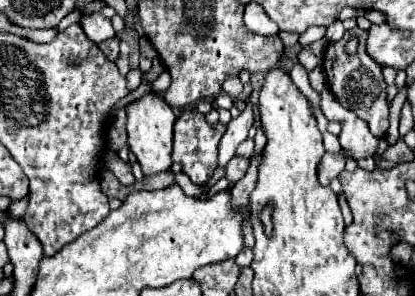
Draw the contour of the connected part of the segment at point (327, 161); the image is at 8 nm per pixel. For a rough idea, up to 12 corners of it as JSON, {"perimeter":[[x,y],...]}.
{"perimeter":[[325,152],[319,182],[329,186],[345,168],[343,152]]}

